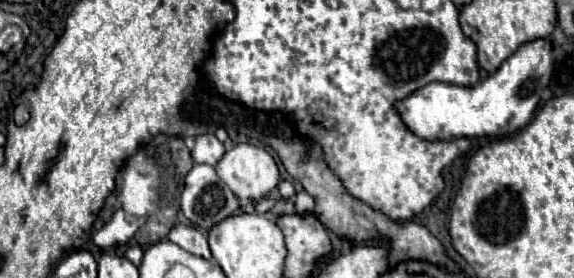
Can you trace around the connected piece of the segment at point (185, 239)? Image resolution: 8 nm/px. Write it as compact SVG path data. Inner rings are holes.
M176 225L168 239L172 243L176 243L178 247L182 247L184 251L192 253L192 255L198 255L198 257L204 257L204 259L212 259L212 253L210 253L210 247L208 247L208 239L206 235L196 229L196 227L184 227L184 225Z

